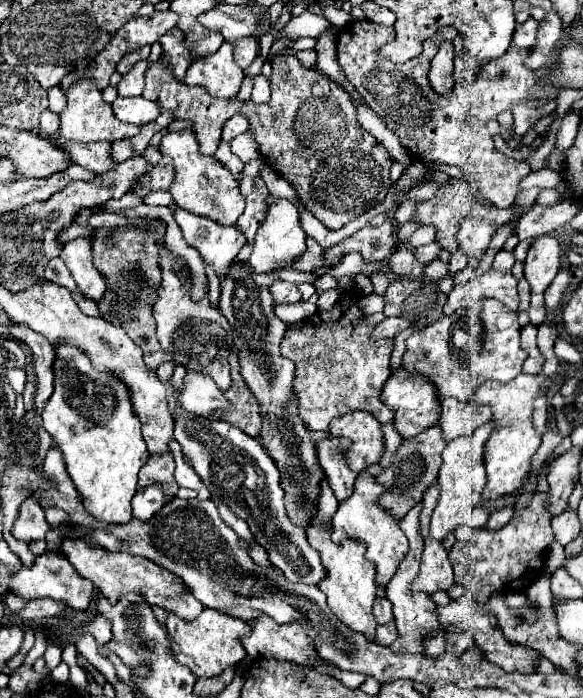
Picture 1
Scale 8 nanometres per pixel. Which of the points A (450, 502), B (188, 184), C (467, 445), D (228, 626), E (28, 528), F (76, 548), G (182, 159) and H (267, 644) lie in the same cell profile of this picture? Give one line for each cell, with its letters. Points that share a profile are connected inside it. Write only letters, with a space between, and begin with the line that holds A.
A C
B G
D
E
F
H

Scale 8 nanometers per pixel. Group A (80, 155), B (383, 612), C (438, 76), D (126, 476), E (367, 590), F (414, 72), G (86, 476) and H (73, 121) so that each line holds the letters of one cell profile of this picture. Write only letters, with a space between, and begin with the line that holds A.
A
B
C
D G
E
F
H

